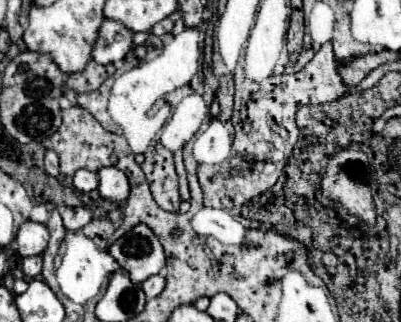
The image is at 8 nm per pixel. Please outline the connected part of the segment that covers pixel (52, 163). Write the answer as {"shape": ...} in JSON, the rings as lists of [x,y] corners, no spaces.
{"shape":[[[46,150],[46,154],[44,154],[44,170],[46,170],[48,176],[54,176],[54,178],[60,174],[58,172],[58,156],[56,156],[54,150]]]}

